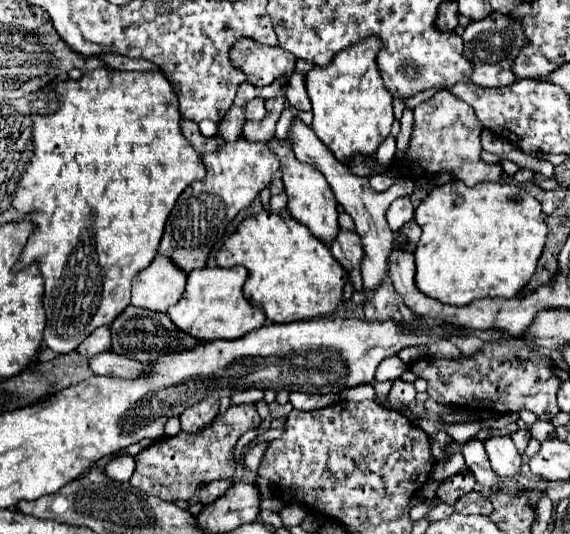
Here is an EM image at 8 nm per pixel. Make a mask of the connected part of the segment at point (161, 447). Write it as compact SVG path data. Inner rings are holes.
M239 404L229 406L225 414L217 416L213 424L199 432L179 432L175 436L163 436L155 440L149 448L135 456L135 472L129 480L135 488L159 496L161 500L189 500L193 492L211 480L231 480L237 470L237 460L233 456L233 448L237 440L247 430L257 430L261 426L261 416L257 414L255 404ZM151 466L151 468L147 468ZM213 466L213 470L211 470Z

